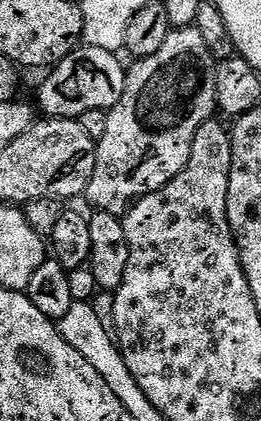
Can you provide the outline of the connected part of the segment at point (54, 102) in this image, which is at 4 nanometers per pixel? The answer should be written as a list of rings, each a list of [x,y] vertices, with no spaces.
[[[79,46],[63,62],[59,62],[48,73],[37,92],[36,103],[49,118],[79,118],[87,110],[108,112],[123,98],[125,89],[126,65],[121,65],[122,57],[116,52]]]

